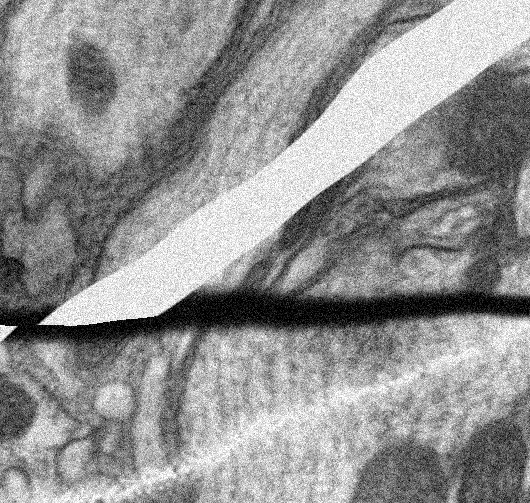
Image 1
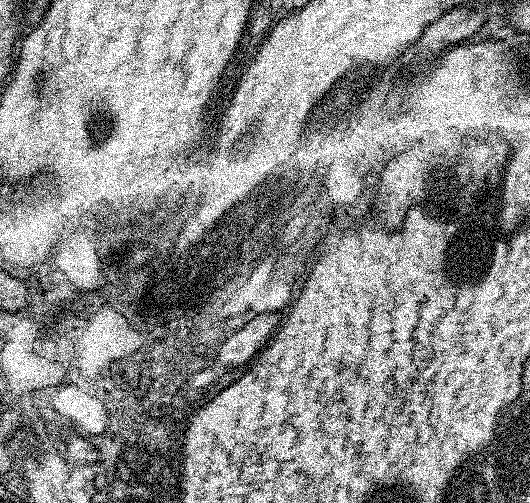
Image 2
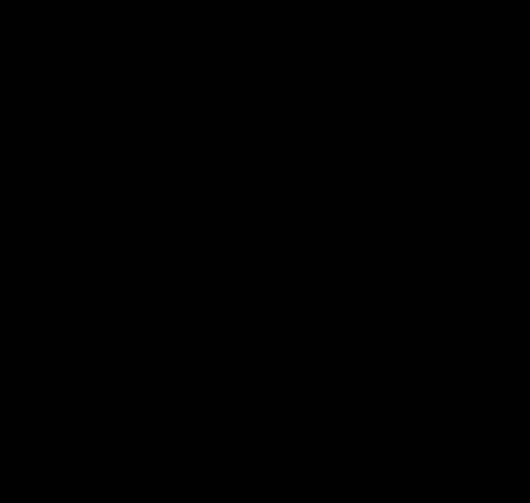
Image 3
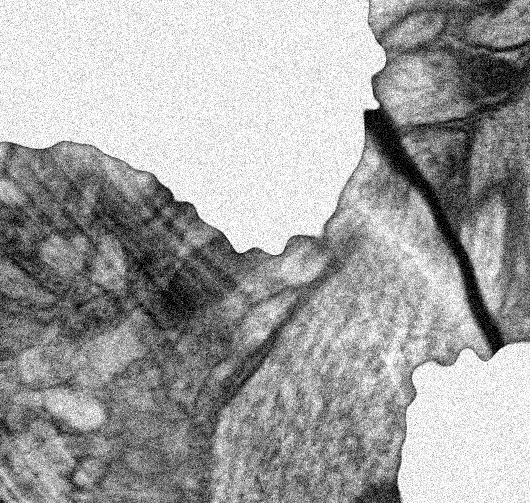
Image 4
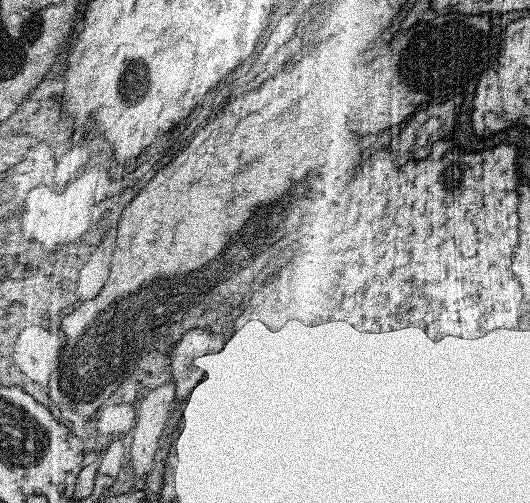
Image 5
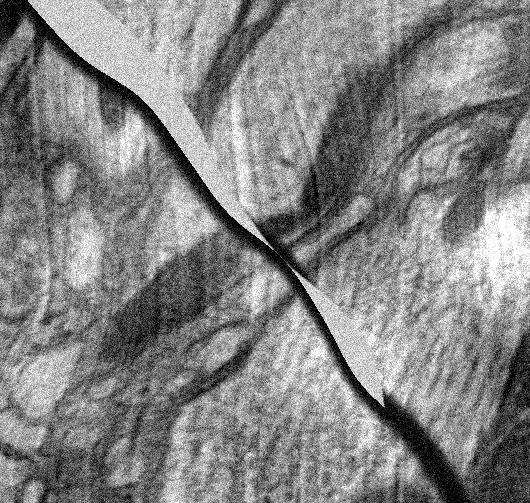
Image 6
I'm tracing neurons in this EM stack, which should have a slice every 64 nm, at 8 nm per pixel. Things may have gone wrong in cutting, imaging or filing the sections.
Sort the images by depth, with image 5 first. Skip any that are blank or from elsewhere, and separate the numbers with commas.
5, 1, 6, 4, 2

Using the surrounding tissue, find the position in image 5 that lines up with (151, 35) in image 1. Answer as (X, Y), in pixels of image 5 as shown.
(185, 45)

